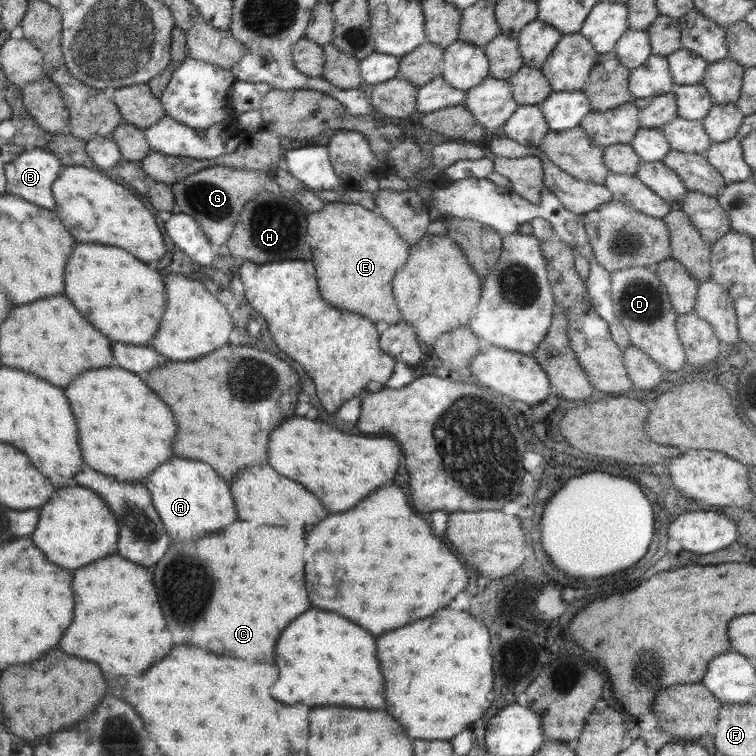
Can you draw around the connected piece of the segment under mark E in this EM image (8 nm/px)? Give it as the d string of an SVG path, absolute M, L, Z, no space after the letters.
M326 202L323 208L307 214L307 236L310 252L313 254L313 266L317 272L317 288L321 298L333 308L345 308L357 312L373 322L383 320L394 325L402 320L391 290L391 279L407 260L409 246L397 234L397 231L376 211L372 212L353 203Z

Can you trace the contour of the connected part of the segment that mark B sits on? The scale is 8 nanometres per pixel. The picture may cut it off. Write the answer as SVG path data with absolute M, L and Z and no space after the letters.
M45 150L22 152L15 160L4 164L4 193L52 211L55 201L51 183L57 178L59 166L53 153Z

